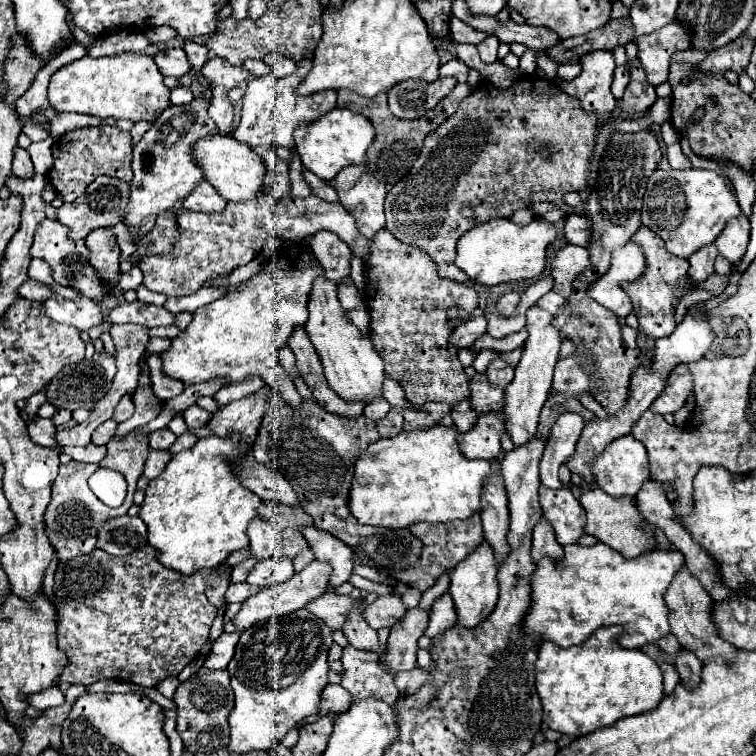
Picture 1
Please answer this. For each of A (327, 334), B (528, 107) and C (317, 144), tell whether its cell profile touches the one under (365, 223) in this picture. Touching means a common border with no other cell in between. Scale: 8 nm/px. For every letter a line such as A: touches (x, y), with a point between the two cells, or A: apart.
A: apart
B: touches (384, 207)
C: touches (346, 167)

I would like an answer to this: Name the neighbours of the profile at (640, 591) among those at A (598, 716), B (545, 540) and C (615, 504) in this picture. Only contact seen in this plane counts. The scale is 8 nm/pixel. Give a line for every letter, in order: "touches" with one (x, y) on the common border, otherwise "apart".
A: touches (591, 635)
B: touches (553, 559)
C: touches (622, 554)

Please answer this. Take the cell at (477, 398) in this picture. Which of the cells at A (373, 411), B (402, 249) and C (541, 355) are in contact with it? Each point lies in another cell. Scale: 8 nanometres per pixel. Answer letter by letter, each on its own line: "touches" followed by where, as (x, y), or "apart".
A: apart
B: touches (469, 389)
C: touches (504, 398)

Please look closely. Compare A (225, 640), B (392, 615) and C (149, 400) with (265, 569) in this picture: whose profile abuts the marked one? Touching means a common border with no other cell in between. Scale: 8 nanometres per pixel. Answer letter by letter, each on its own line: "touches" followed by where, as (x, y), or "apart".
A: apart
B: apart
C: apart

